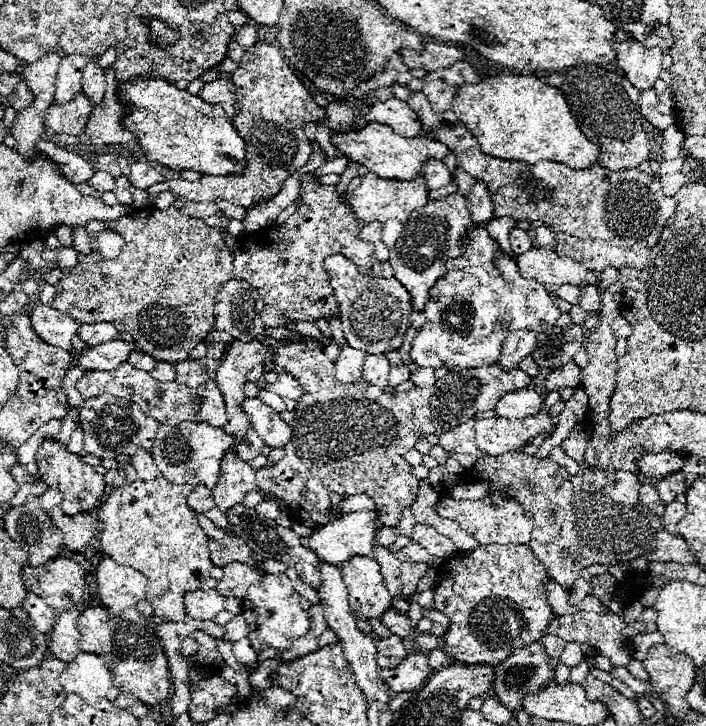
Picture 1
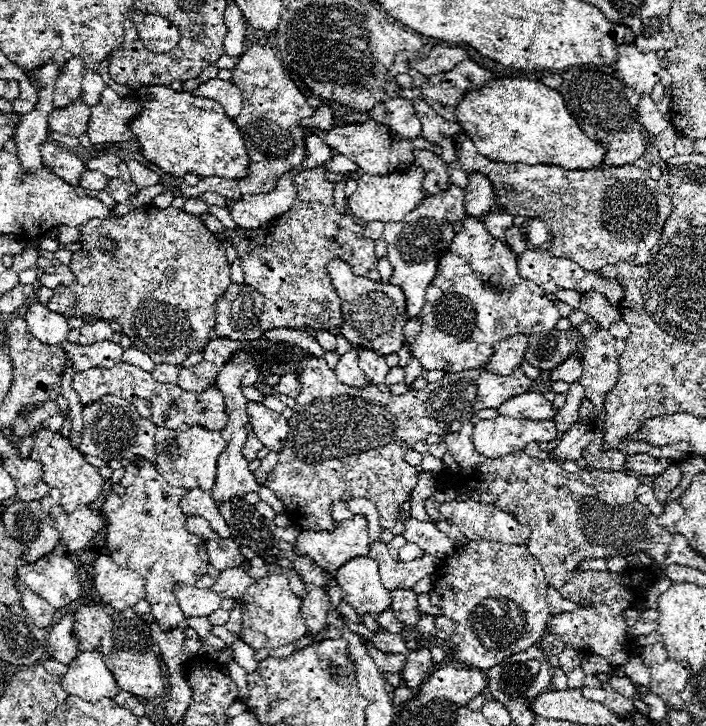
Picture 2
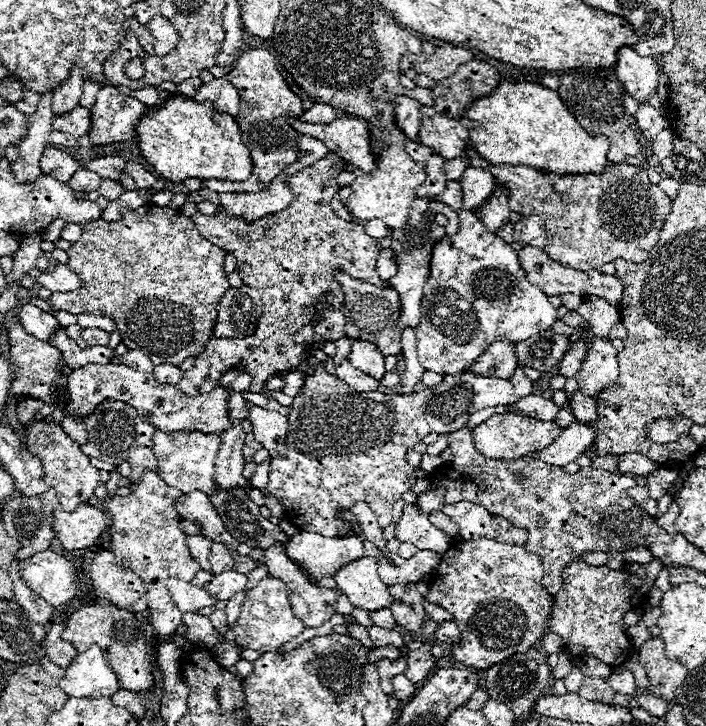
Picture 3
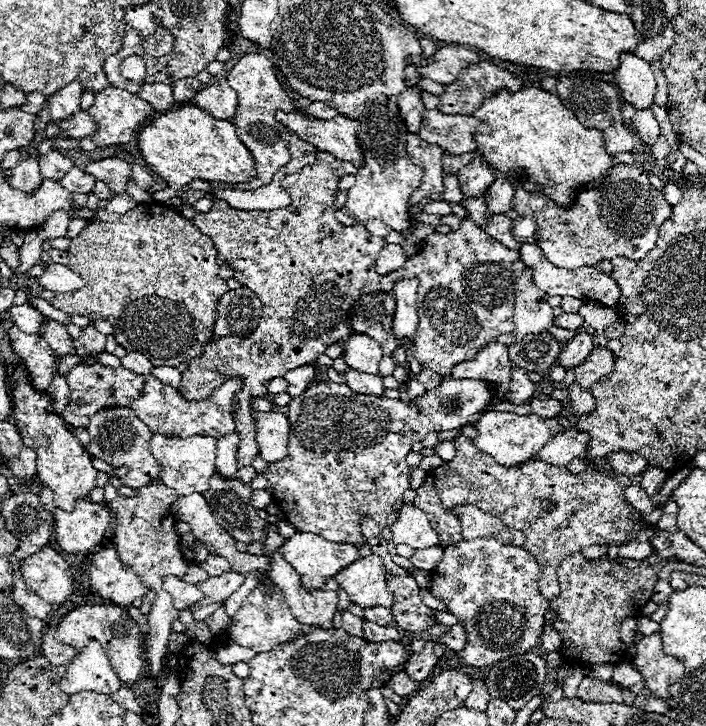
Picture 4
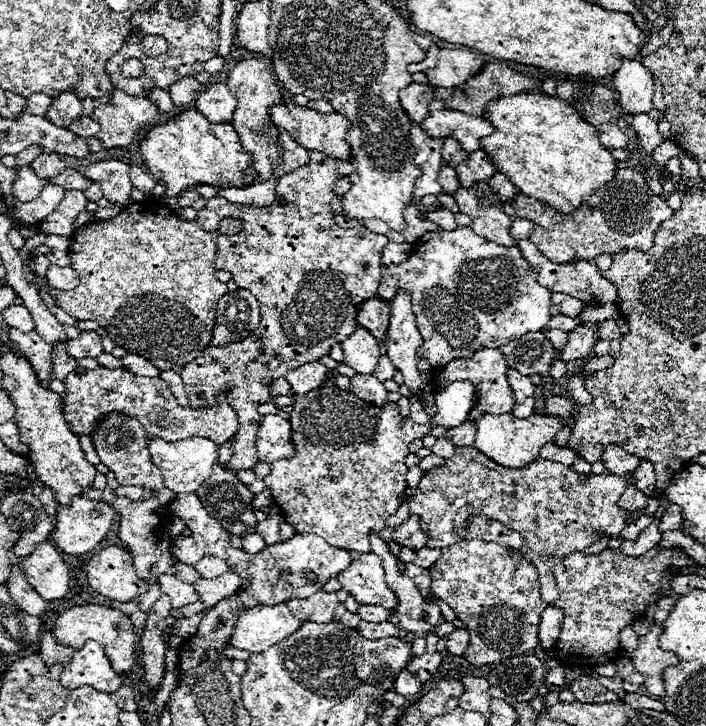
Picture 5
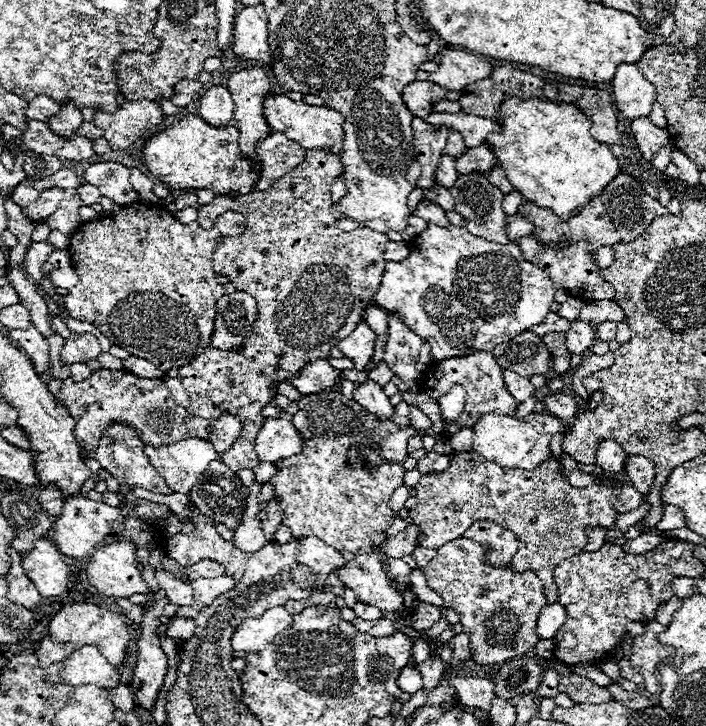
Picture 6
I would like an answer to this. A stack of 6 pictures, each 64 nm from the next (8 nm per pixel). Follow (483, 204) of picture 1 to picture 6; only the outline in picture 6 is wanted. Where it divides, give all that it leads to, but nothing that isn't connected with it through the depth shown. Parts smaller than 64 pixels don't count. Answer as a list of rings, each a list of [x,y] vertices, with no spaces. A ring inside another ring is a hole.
[[[482,142],[476,148],[466,148],[464,154],[456,160],[456,170],[460,174],[472,172],[472,170],[480,170],[480,172],[488,172],[496,162],[496,156],[492,152],[492,148],[488,148],[486,142]]]

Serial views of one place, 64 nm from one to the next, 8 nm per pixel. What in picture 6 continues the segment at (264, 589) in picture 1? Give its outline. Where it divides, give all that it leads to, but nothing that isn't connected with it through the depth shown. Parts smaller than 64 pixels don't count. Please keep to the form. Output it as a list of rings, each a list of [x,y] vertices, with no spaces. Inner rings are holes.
[[[284,606],[270,608],[260,618],[246,618],[240,628],[236,628],[232,636],[232,648],[244,652],[260,652],[290,624],[292,616],[284,610]]]

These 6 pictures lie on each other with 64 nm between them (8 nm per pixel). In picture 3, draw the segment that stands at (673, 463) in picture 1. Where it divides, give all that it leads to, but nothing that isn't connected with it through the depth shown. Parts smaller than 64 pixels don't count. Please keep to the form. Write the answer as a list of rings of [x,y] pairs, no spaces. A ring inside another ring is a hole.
[[[620,454],[618,456],[618,470],[620,472],[628,472],[628,474],[638,474],[638,476],[646,476],[652,470],[660,468],[660,464],[652,462],[648,456],[644,454]]]

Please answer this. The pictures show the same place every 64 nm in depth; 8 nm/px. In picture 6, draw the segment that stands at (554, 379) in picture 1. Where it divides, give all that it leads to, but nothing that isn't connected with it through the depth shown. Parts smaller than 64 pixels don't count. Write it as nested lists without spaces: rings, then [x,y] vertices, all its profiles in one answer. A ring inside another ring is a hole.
[[[574,320],[572,328],[566,332],[566,346],[570,354],[582,354],[596,342],[596,330],[590,322]]]

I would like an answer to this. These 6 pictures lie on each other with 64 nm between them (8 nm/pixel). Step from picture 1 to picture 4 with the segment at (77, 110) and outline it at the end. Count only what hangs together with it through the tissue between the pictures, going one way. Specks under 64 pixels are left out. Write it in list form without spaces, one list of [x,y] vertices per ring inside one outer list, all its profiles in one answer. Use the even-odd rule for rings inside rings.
[[[80,110],[76,112],[74,116],[70,116],[68,120],[62,120],[58,124],[68,136],[72,138],[86,138],[86,136],[92,136],[92,132],[96,132],[98,124],[88,116],[88,112]]]

